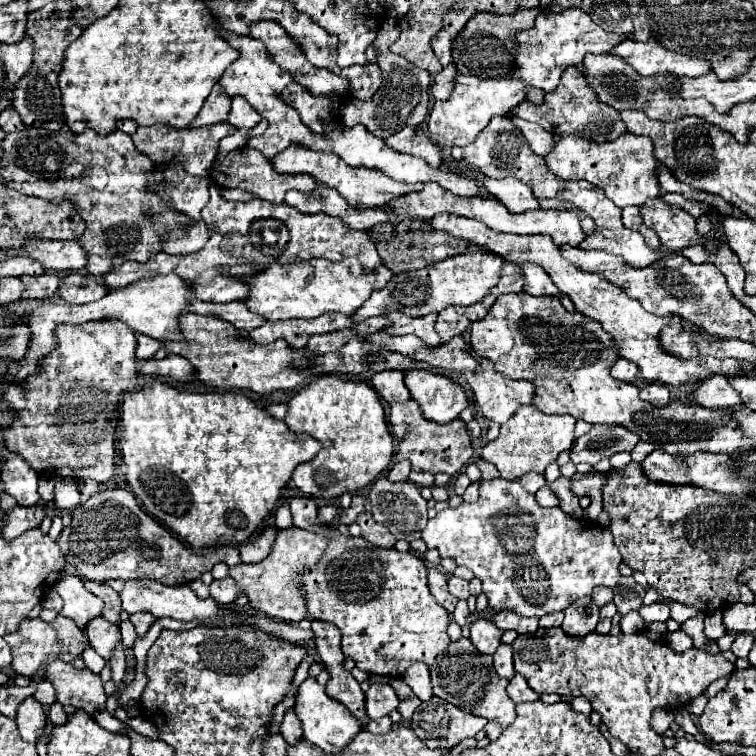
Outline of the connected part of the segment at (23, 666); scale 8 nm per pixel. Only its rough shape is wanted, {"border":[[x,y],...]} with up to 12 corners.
{"border":[[26,618],[6,642],[32,678],[48,654],[78,656],[88,638],[70,618]]}

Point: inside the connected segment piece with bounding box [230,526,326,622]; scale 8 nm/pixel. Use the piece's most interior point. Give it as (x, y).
(272, 586)

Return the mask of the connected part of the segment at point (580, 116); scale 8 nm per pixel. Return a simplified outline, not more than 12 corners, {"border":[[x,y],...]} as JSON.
{"border":[[566,68],[542,104],[524,100],[510,114],[554,136],[594,144],[628,132],[578,68]]}

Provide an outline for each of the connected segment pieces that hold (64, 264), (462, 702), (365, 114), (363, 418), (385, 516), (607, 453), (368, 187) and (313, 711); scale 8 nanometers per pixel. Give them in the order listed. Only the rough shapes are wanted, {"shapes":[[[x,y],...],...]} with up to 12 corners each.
{"shapes":[[[34,240],[24,250],[44,270],[82,270],[78,240]],[[468,638],[430,668],[434,696],[508,728],[516,704]],[[380,42],[382,86],[340,108],[386,140],[428,114],[430,74]],[[320,376],[290,402],[322,442],[292,482],[310,498],[372,484],[396,454],[378,394]],[[382,476],[368,498],[374,520],[412,542],[428,522],[428,504],[408,480]],[[592,426],[574,442],[574,464],[630,452],[640,438],[622,426]],[[288,146],[278,174],[310,174],[354,208],[380,208],[412,192],[332,152]],[[306,678],[294,712],[326,754],[348,748],[362,722]]]}

